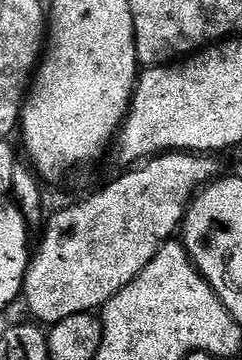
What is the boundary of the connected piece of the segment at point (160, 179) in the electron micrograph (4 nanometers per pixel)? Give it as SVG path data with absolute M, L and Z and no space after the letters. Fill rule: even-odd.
M169 152L149 158L137 165L129 174L113 180L97 194L60 210L47 219L40 238L40 247L31 255L28 271L24 277L22 302L28 305L35 321L40 324L55 324L66 320L66 316L91 314L99 311L126 284L130 284L154 260L164 243L181 229L192 199L209 182L221 177L220 162L216 156L191 152Z

